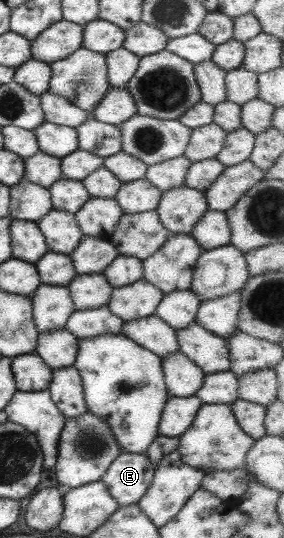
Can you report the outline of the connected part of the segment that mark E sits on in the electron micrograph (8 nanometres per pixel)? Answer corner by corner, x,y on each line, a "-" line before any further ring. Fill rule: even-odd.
120,453
101,475
105,486
118,507
136,504
151,486
154,466
144,454

